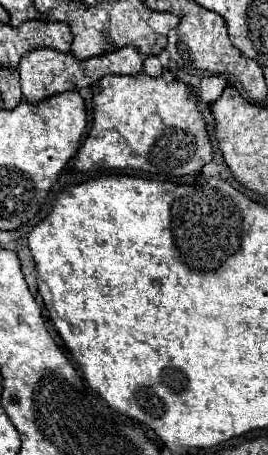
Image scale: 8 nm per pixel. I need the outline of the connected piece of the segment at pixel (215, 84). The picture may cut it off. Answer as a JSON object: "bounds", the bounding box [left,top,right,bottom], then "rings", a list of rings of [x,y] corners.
{"bounds":[201,75,227,103],"rings":[[[223,75],[203,77],[201,79],[201,99],[205,103],[213,103],[223,93],[225,87],[227,87],[227,79]]]}

